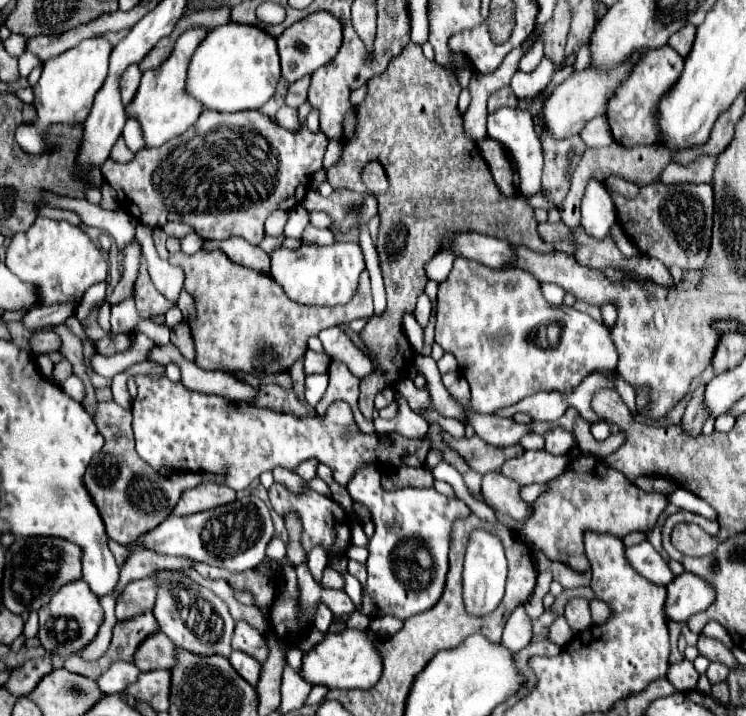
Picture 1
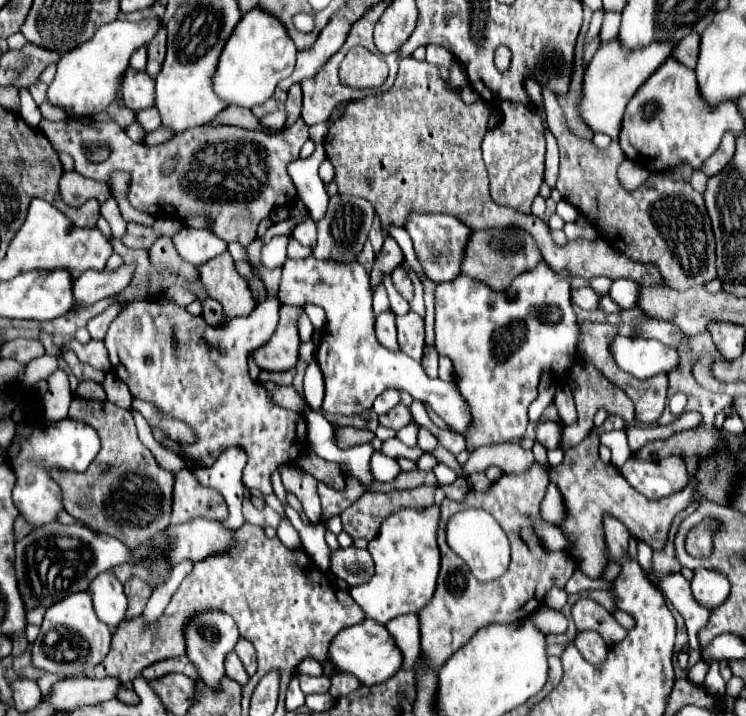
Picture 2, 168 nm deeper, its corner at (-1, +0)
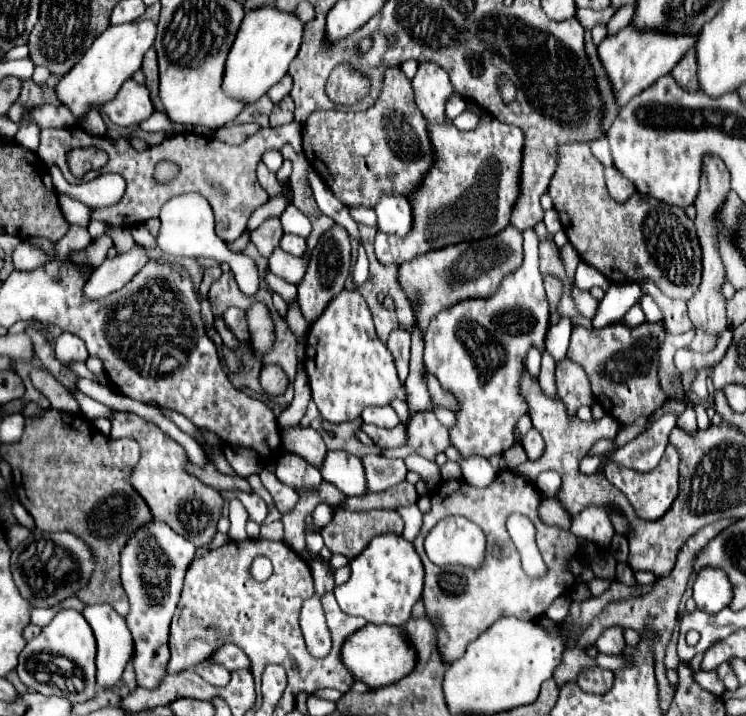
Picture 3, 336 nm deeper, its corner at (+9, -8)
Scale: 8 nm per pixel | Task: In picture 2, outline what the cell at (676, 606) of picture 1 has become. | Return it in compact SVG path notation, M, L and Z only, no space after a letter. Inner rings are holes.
M699 568L695 570L695 576L691 580L691 592L697 604L703 604L703 608L715 610L729 596L729 582L723 574L715 570Z

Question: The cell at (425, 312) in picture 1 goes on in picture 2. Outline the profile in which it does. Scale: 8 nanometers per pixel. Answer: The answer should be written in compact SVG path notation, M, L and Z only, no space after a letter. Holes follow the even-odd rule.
M409 312L405 316L397 318L397 338L399 338L399 346L401 350L411 356L413 360L421 360L423 358L423 318L415 312Z

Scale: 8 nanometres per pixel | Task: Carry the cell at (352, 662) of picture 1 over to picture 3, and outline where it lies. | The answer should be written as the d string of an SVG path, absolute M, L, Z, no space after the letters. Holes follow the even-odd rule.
M367 624L359 632L347 638L341 650L343 664L355 676L355 680L365 682L371 688L389 686L403 676L407 676L417 664L417 652L413 652L413 644L409 644L409 636L405 636L403 628L397 626L375 626Z

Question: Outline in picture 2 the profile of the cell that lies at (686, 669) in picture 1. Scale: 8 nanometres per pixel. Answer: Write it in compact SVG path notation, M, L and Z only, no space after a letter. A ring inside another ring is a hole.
M699 660L695 666L691 666L691 668L687 670L687 678L689 678L689 680L693 680L695 684L703 684L705 674L707 674L707 664L705 664L705 662L701 662L701 660Z

